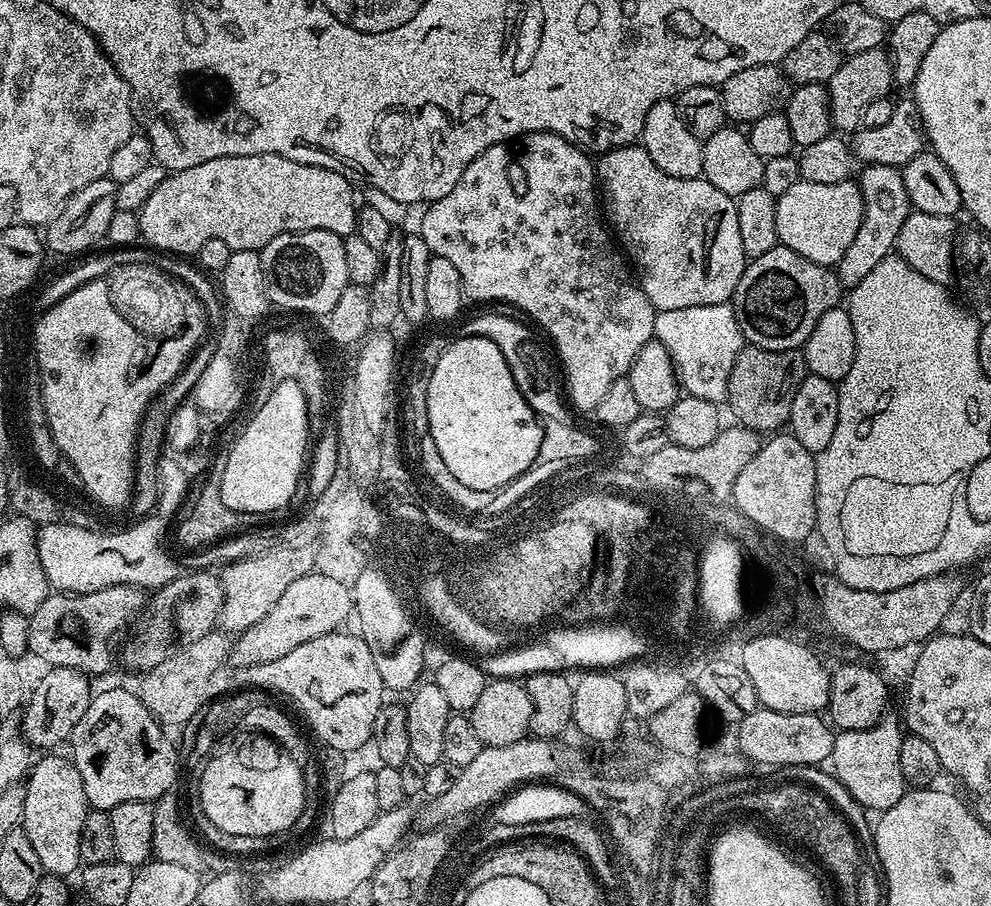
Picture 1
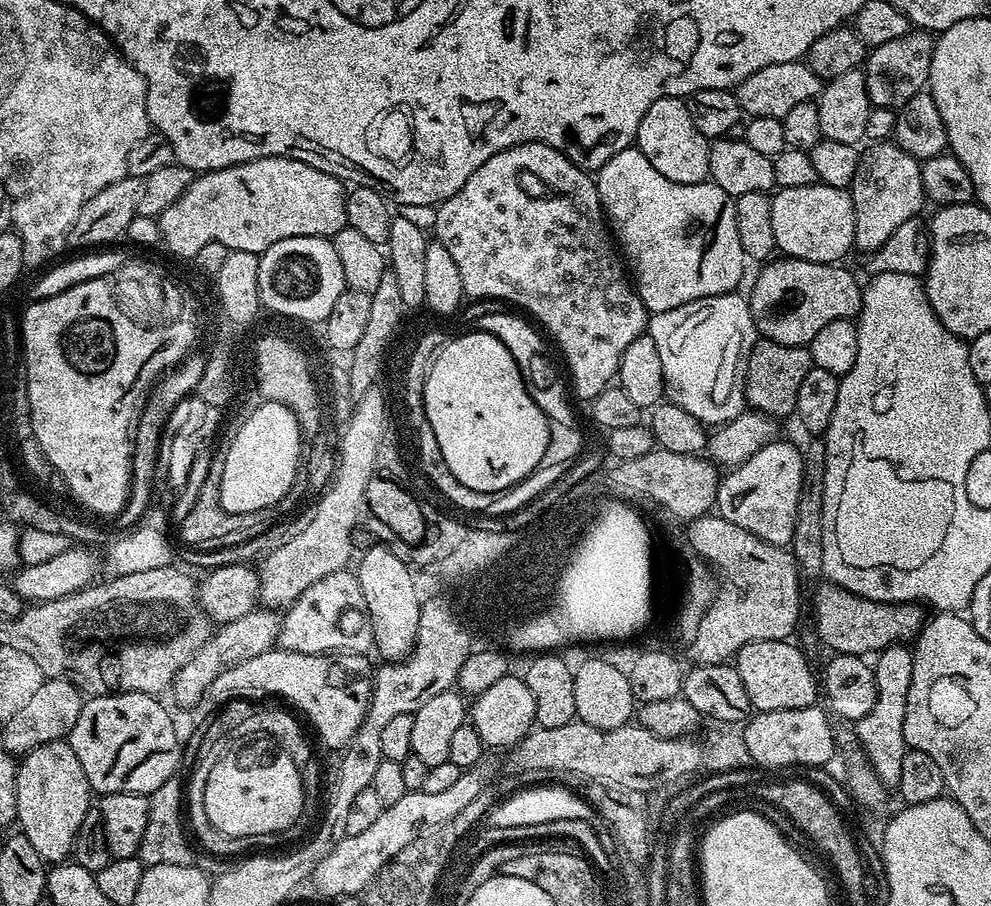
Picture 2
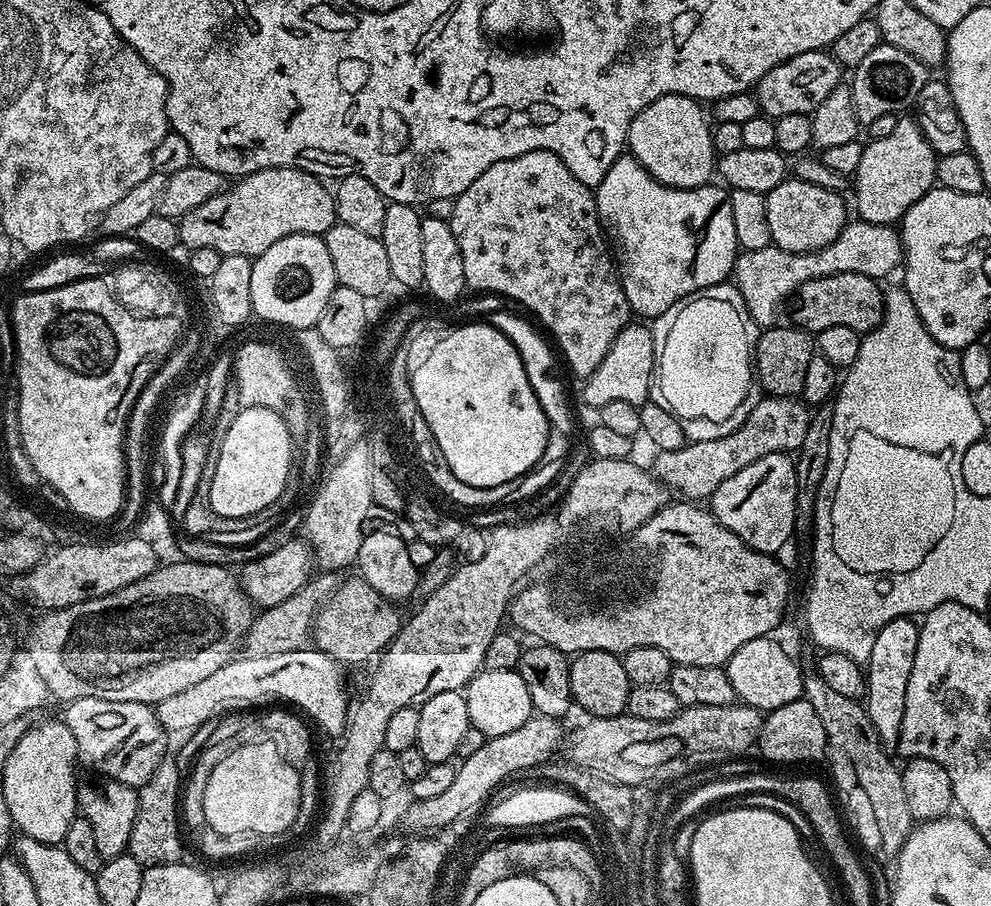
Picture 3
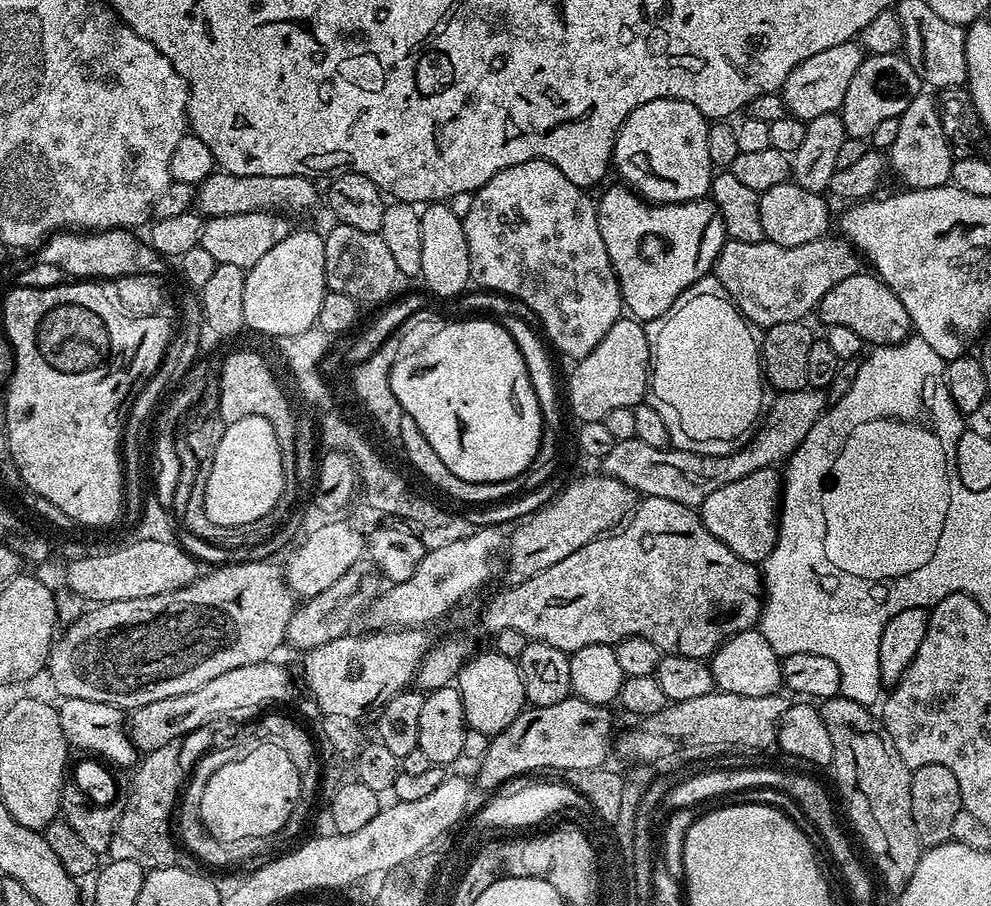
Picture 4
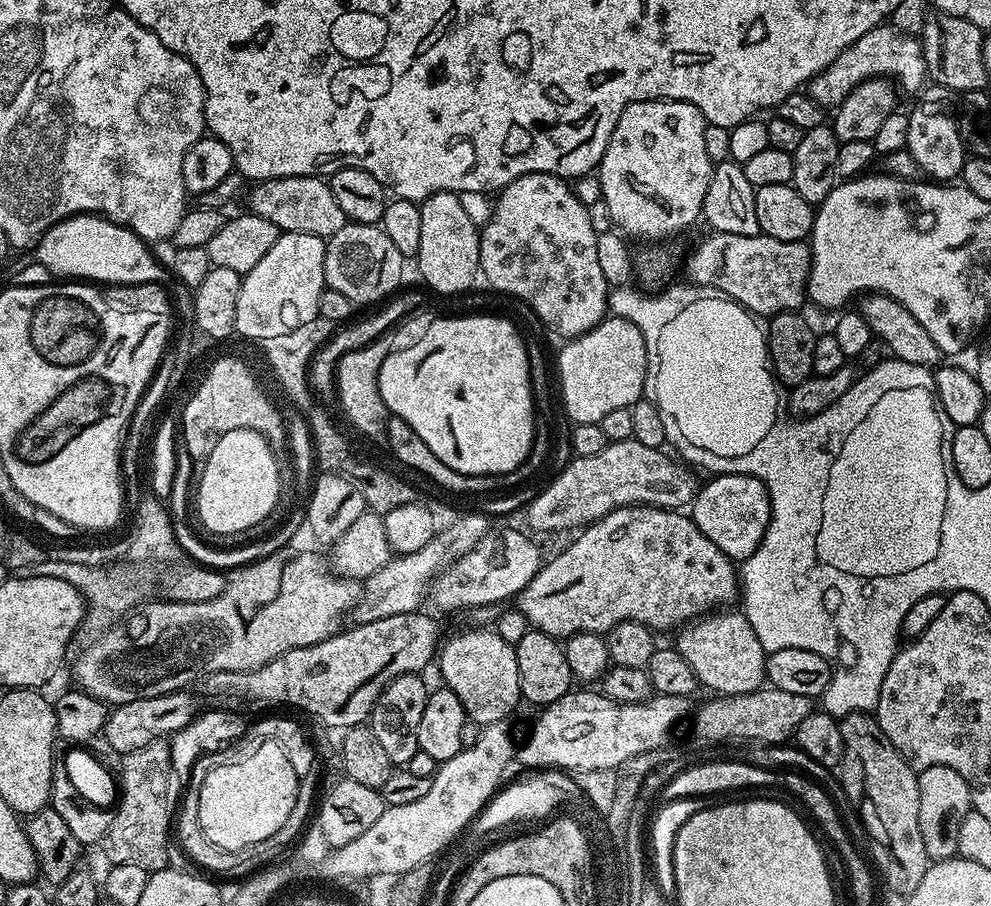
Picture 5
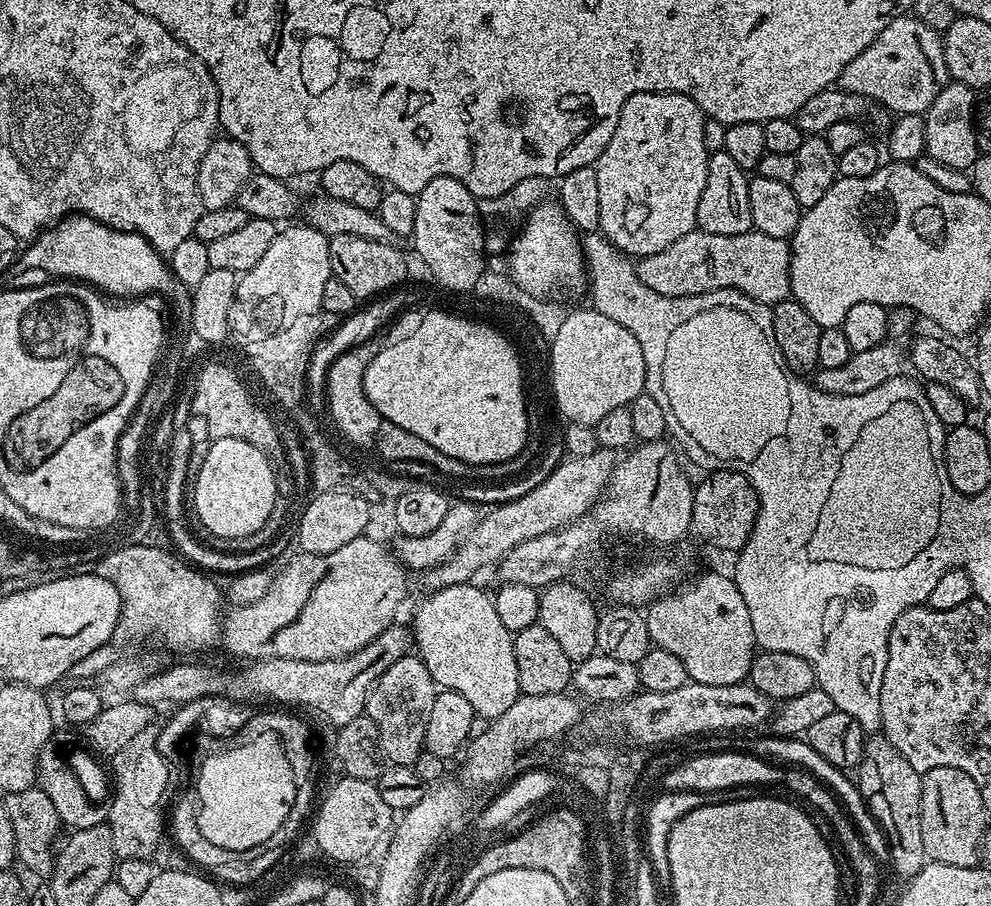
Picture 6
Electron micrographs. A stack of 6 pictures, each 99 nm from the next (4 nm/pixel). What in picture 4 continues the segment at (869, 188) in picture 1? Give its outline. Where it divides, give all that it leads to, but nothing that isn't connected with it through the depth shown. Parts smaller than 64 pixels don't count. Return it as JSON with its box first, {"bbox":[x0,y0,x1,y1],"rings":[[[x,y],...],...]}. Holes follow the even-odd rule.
{"bbox":[886,95,954,189],"rings":[[[918,95],[910,106],[906,106],[898,118],[898,135],[887,148],[886,155],[891,175],[897,176],[905,189],[942,188],[951,181],[954,148],[940,124],[935,95]]]}

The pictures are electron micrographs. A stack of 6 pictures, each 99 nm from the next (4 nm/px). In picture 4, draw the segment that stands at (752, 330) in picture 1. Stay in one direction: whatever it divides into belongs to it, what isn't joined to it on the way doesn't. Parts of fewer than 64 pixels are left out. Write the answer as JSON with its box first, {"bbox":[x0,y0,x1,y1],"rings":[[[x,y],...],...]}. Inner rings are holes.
{"bbox":[818,271,913,346],"rings":[[[871,271],[855,272],[850,278],[842,278],[822,298],[818,316],[825,320],[828,326],[846,326],[864,340],[865,345],[879,346],[882,344],[898,344],[907,340],[913,331],[910,314],[906,314],[906,306],[886,286],[886,282]]]}

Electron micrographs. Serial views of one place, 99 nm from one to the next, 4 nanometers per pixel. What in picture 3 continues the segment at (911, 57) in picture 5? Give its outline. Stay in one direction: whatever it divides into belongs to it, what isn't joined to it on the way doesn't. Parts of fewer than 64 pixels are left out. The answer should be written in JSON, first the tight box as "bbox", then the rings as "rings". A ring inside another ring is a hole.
{"bbox":[754,51,842,120],"rings":[[[831,51],[798,54],[770,70],[756,83],[754,95],[761,113],[773,120],[786,114],[811,114],[835,88],[841,87],[842,69]]]}

